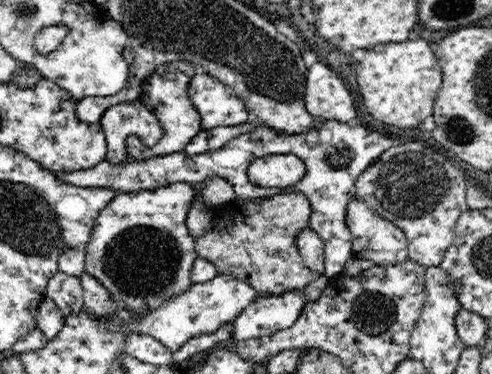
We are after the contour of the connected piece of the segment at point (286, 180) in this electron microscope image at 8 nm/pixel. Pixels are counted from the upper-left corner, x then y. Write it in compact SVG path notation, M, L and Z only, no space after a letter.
M294 154L267 155L252 161L247 170L247 176L254 185L280 189L296 185L305 174L304 162Z

